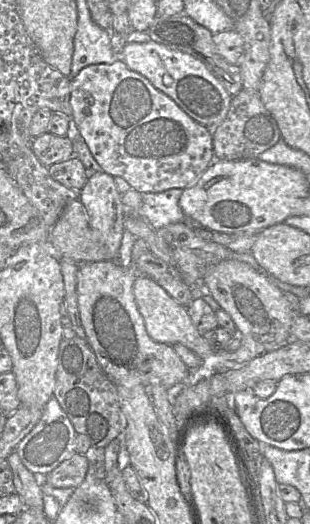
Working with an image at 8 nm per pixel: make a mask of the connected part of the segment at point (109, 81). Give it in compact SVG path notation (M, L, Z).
M117 60L113 64L96 64L83 68L78 75L71 80L70 105L72 108L71 121L74 126L74 131L85 142L93 158L100 166L101 171L113 178L123 178L130 185L132 190L140 194L159 193L170 189L183 190L193 184L215 160L212 129L201 125L189 117L170 97L156 89L148 79L130 70L123 60Z

